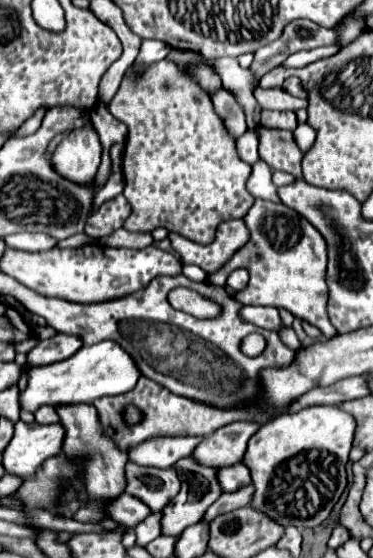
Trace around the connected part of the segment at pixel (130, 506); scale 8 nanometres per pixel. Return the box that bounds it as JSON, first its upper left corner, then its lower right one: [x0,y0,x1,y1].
[105,493,151,527]

